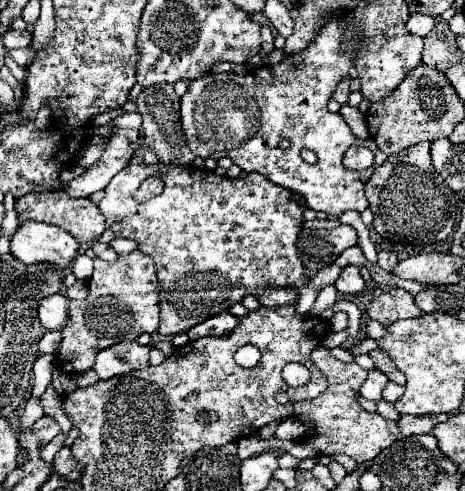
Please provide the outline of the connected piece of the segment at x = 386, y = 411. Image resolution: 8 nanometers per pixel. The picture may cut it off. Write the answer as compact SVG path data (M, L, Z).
M383 398L376 402L376 406L377 412L386 419L396 422L400 418L400 414L396 412L394 405L386 402Z

